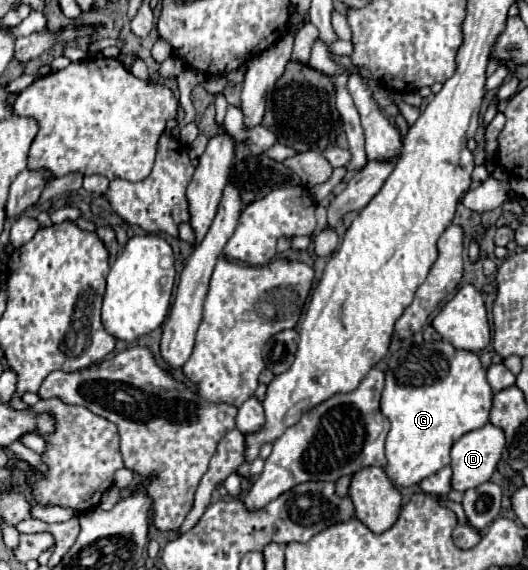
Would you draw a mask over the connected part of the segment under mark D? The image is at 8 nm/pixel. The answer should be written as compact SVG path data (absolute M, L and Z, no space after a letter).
M491 422L461 436L451 448L453 488L469 490L491 478L505 448L505 434Z

